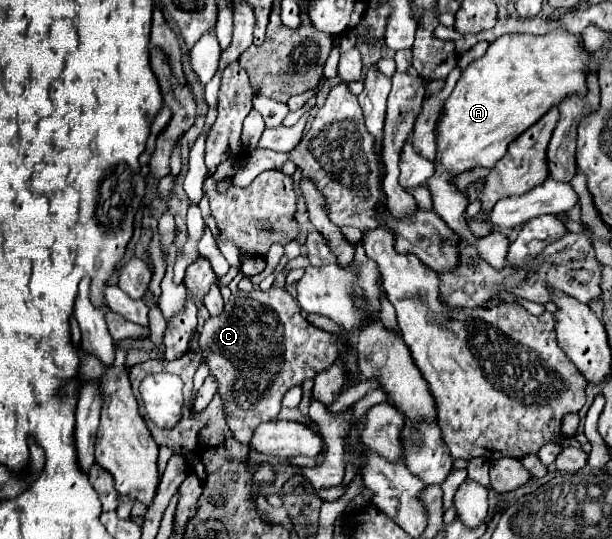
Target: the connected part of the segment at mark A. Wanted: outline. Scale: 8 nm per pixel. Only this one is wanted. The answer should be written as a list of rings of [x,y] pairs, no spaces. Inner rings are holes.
[[[517,33],[503,35],[489,45],[481,59],[473,61],[461,73],[453,93],[445,101],[443,115],[435,127],[435,173],[427,179],[433,211],[463,240],[477,245],[481,257],[495,269],[503,267],[511,241],[500,232],[493,232],[483,239],[475,238],[465,221],[469,201],[453,181],[463,171],[495,167],[505,155],[507,145],[537,123],[553,105],[559,105],[559,101],[571,93],[585,93],[587,67],[589,55],[569,33],[551,33],[547,37]]]

